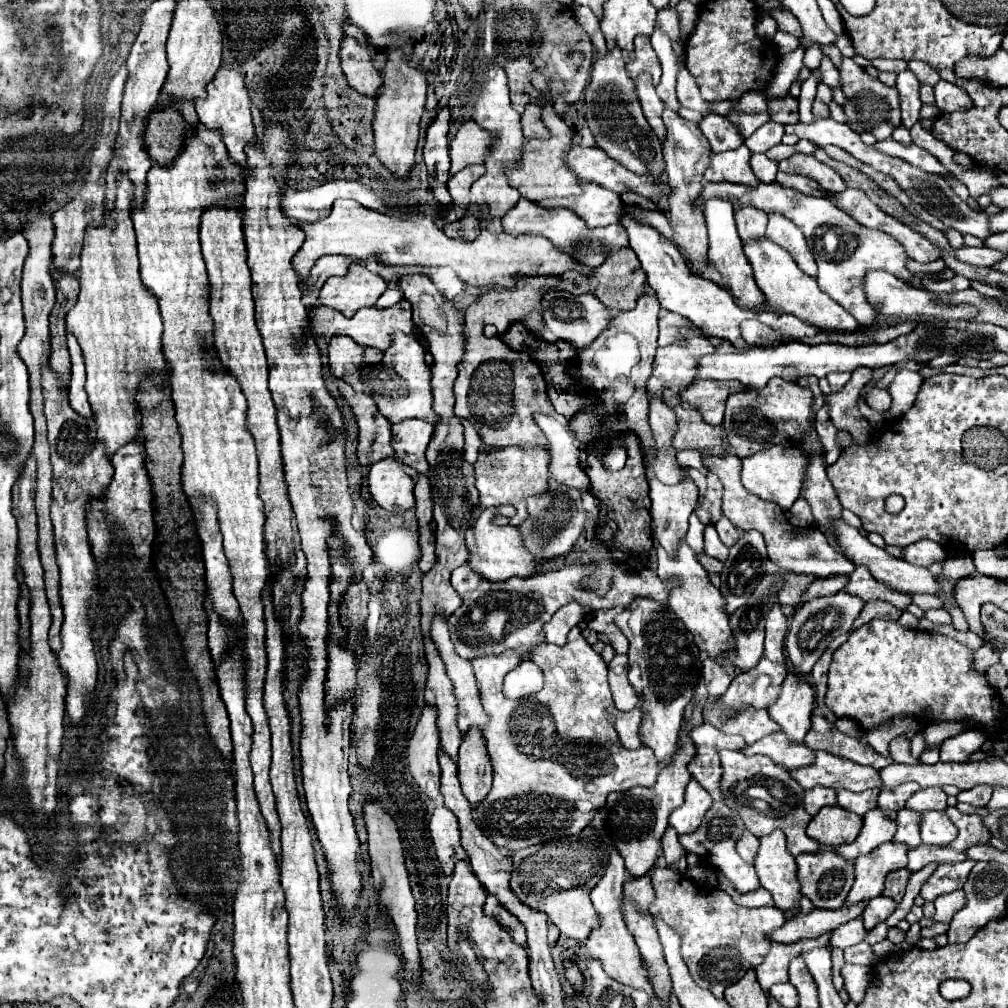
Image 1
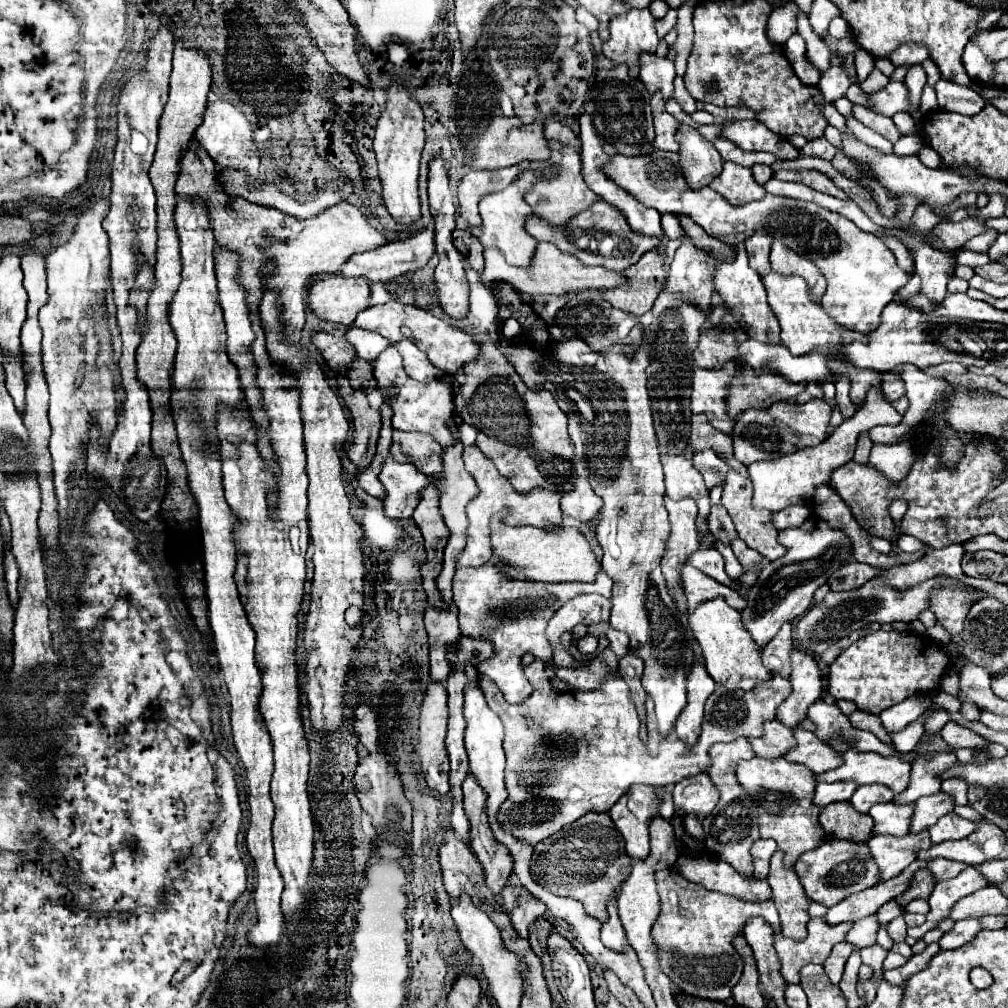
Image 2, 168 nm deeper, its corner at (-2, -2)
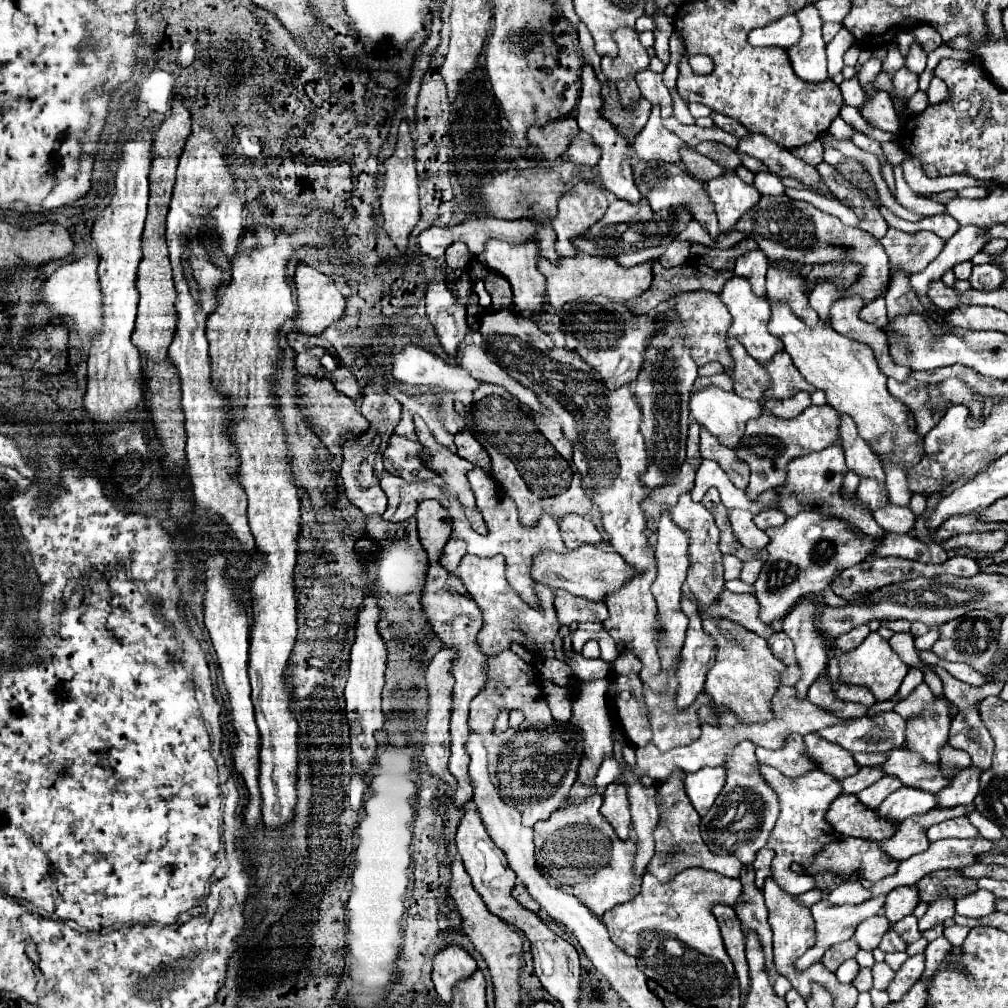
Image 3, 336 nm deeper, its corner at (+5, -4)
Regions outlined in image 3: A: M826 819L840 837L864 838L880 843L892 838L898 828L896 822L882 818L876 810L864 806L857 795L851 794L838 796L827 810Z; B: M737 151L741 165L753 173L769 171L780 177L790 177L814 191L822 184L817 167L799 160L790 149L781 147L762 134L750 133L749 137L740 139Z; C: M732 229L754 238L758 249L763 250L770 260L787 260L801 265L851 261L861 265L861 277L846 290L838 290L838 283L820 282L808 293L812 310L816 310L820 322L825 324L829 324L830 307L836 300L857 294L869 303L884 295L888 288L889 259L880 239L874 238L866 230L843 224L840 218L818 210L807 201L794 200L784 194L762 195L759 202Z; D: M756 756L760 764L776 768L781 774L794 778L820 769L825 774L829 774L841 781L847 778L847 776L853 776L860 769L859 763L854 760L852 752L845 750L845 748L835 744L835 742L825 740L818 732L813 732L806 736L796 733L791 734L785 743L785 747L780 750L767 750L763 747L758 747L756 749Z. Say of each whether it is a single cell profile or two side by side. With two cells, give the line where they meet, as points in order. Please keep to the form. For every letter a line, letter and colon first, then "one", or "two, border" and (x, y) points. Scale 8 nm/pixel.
A: one
B: two, border (738, 152), (748, 153), (752, 157), (756, 157), (768, 170)
C: one
D: two, border (804, 736), (806, 754), (818, 768)

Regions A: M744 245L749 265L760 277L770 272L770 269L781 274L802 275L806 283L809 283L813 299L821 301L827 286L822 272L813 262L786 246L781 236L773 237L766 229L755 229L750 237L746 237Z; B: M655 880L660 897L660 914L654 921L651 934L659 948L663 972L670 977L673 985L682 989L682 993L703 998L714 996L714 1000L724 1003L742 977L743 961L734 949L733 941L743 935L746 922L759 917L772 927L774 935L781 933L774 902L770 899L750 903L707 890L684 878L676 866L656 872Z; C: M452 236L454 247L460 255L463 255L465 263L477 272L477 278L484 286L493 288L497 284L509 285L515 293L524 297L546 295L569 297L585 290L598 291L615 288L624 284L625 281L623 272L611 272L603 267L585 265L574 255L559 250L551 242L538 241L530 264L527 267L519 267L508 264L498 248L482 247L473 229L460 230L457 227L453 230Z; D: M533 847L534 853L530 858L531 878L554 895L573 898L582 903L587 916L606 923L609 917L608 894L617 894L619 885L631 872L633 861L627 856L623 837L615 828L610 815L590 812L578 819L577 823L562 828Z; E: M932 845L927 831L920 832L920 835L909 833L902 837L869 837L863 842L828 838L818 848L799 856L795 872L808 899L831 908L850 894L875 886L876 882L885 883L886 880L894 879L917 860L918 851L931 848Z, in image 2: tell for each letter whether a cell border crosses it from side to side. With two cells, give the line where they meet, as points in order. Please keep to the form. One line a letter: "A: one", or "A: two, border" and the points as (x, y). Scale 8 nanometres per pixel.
A: two, border (773, 237), (768, 255), (771, 268)
B: one
C: two, border (485, 247), (482, 251), (483, 268), (477, 273)
D: one
E: two, border (866, 841), (870, 857), (878, 870), (877, 881)

